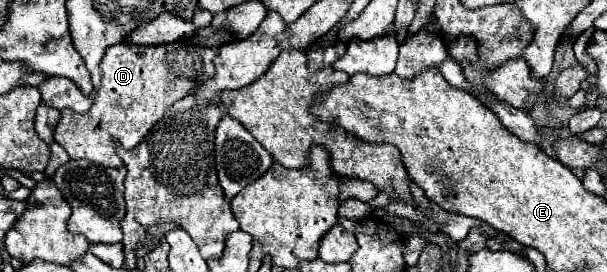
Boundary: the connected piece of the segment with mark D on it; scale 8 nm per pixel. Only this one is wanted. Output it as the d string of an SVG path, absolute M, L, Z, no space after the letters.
M174 41L170 45L158 45L158 47L142 47L142 45L130 45L130 43L120 43L120 45L108 47L102 57L102 63L100 63L102 83L96 91L96 99L94 99L90 111L74 113L70 109L64 109L60 113L60 121L54 129L56 143L66 149L70 159L86 157L104 167L120 167L122 163L120 163L120 157L116 155L114 141L118 141L126 149L136 147L148 135L150 127L154 127L154 123L162 121L164 113L168 111L168 107L172 103L190 95L202 81L206 83L208 79L214 77L214 65L212 65L214 57L216 57L214 49L206 49L206 47L192 45L192 43L180 43L180 41Z

